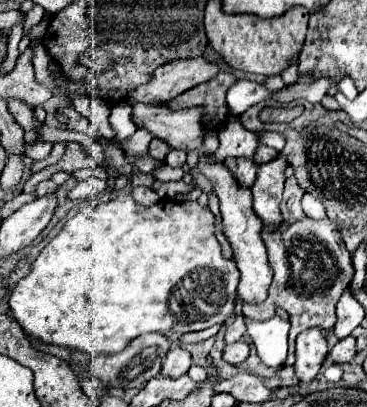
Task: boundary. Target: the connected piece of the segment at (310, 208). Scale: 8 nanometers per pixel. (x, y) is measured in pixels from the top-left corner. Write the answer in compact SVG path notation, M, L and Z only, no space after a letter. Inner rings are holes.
M304 193L304 197L302 197L302 209L304 209L304 213L306 213L310 219L316 219L316 221L320 221L320 219L326 217L324 205L322 205L316 197L312 197L310 193Z

